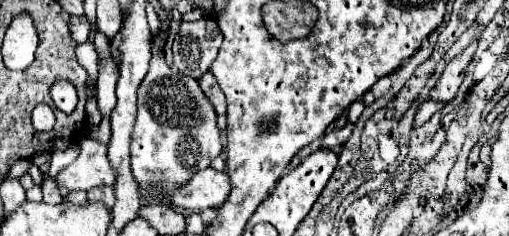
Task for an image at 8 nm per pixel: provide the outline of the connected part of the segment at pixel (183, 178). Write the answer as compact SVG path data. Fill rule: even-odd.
M165 35L156 37L152 45L152 61L148 75L138 87L138 115L132 131L130 155L132 173L138 181L140 191L146 193L150 185L158 187L158 203L170 205L170 193L190 181L200 169L208 169L224 145L220 129L216 125L216 111L210 99L202 93L196 79L178 73L164 61L162 47Z

